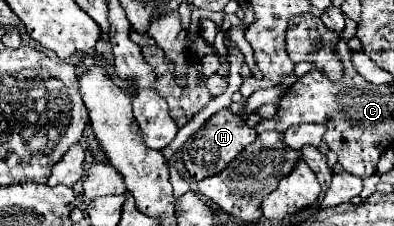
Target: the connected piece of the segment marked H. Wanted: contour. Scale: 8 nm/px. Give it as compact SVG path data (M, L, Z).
M219 110L213 114L203 128L199 128L183 146L183 162L185 168L189 170L193 180L203 180L207 176L213 176L221 172L245 146L255 142L257 132L253 128L245 126L245 120L239 114L233 114L229 110Z

